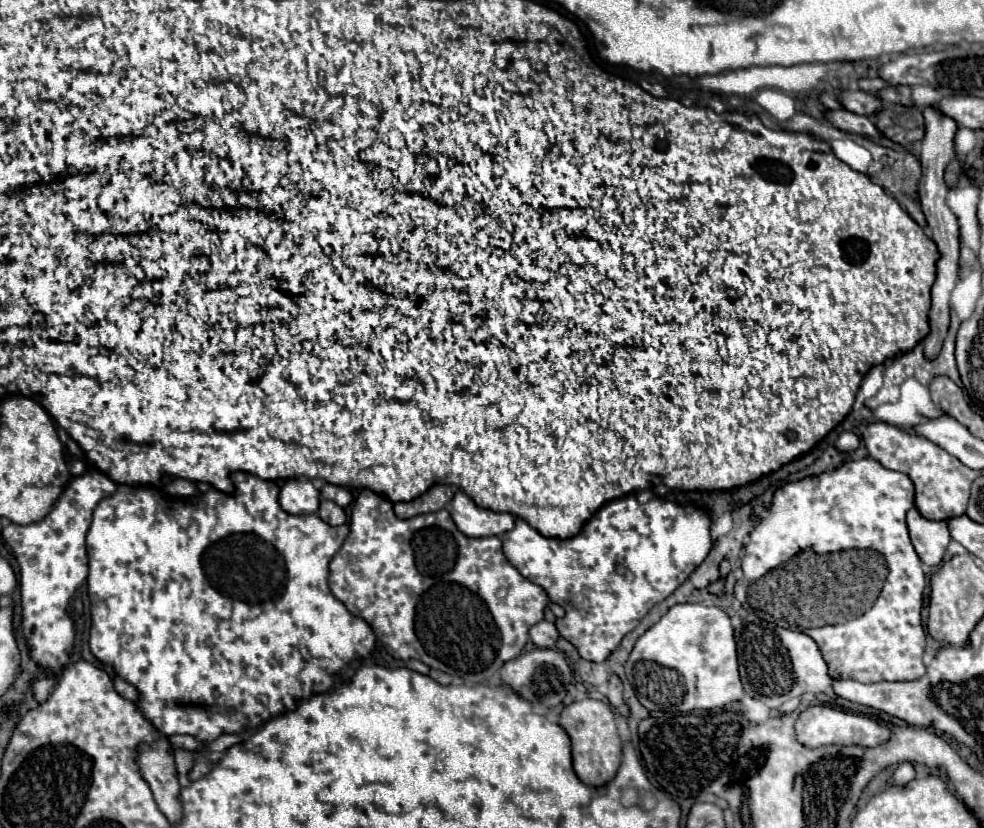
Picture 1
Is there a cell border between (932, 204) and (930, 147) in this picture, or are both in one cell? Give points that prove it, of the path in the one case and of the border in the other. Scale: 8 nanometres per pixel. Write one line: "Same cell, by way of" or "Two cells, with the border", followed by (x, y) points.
Same cell, by way of (932, 176)

